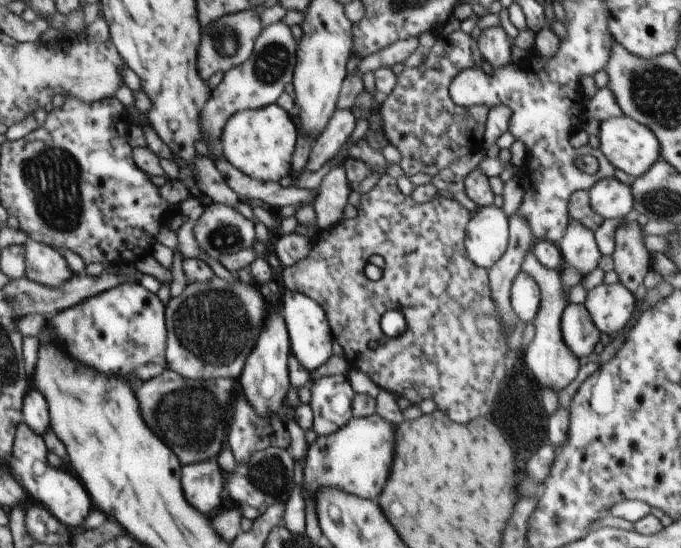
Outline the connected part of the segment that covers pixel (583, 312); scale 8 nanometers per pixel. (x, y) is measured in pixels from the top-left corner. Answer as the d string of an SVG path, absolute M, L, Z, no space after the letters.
M568 303L561 316L561 333L566 346L580 360L593 352L602 332L594 324L585 303Z

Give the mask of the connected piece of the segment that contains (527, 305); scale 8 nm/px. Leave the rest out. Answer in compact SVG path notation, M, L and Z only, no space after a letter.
M524 271L518 273L511 286L511 305L517 318L530 324L536 318L541 303L538 283Z

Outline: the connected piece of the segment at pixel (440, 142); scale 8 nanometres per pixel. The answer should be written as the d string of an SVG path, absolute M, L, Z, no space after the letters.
M460 30L445 34L443 38L438 39L431 48L426 61L417 68L398 68L396 86L384 98L380 114L383 122L382 132L387 136L390 144L400 151L402 161L399 165L406 177L420 174L420 172L435 176L442 168L450 166L458 158L487 148L485 145L485 124L490 108L486 105L472 105L469 108L459 107L449 93L450 85L455 76L466 69L481 69L483 61L484 58L477 40L474 40L470 33Z

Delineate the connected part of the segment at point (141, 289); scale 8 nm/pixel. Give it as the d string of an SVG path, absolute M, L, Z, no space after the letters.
M124 282L97 294L48 319L55 343L75 361L90 365L108 376L144 382L166 369L166 330L164 304L140 282Z

